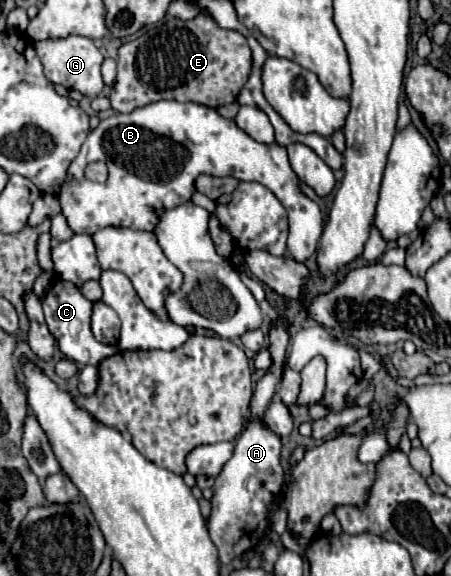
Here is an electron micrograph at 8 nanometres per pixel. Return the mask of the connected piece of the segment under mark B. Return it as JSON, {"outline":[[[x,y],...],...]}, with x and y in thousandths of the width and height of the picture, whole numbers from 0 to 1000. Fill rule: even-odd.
{"outline":[[[355,174],[302,188],[288,198],[257,198],[226,208],[217,222],[195,233],[177,267],[155,285],[129,347],[164,406],[208,406],[235,392],[341,399],[350,389],[341,365],[417,351],[430,337],[430,313],[443,302],[514,306],[541,316],[563,313],[599,326],[639,368],[639,438],[661,455],[678,455],[701,438],[718,378],[710,358],[665,333],[665,313],[643,292],[634,257],[612,247],[563,247],[519,208],[492,205],[475,188],[448,181]],[[217,278],[239,285],[235,319],[200,316],[186,306],[186,288]]]}

